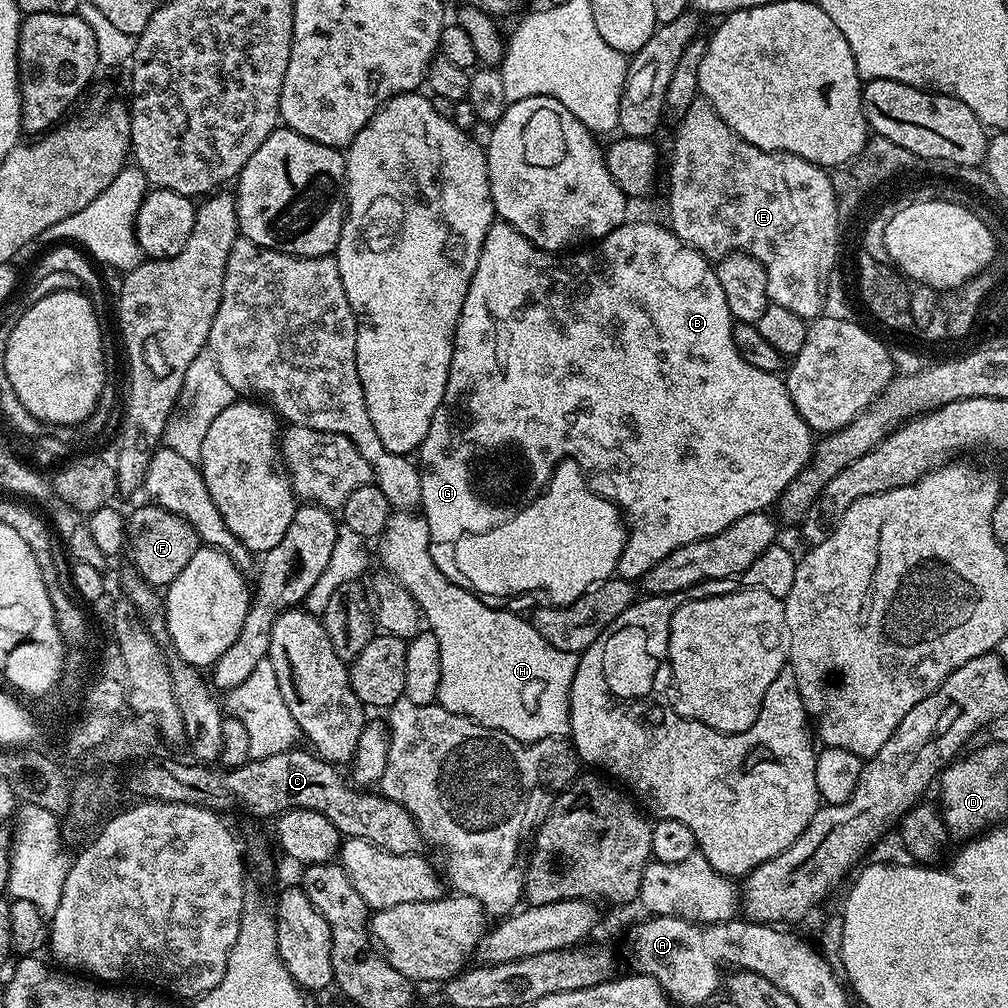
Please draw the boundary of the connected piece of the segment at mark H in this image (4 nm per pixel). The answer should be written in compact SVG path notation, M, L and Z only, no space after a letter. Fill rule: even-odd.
M412 510L393 511L384 532L378 538L378 544L380 556L389 568L387 571L413 596L427 627L438 638L438 647L442 650L442 678L436 695L439 704L487 728L498 729L500 732L510 730L514 732L514 739L520 736L535 738L536 741L544 740L550 737L552 730L557 736L560 730L561 738L570 734L569 728L564 728L569 726L569 722L564 722L569 720L564 718L564 698L569 698L569 688L574 678L572 670L577 670L579 653L550 646L525 617L523 619L512 612L491 608L488 605L491 603L461 586L451 575L448 577L432 557L434 543L423 515Z

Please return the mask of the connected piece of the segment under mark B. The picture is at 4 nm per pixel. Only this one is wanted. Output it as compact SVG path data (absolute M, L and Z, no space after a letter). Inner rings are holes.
M497 218L492 221L490 230L486 230L486 238L482 242L482 250L478 254L478 270L474 270L470 290L466 290L466 302L462 302L462 314L458 318L458 326L456 327L446 390L444 391L442 402L430 422L430 430L426 430L426 438L420 443L418 460L428 460L428 464L432 464L432 472L440 472L440 460L444 460L444 456L440 456L440 452L456 452L456 448L440 448L440 444L444 444L444 440L456 440L456 444L460 444L460 472L464 472L464 460L468 460L468 452L492 452L492 448L508 448L508 444L516 444L516 448L524 448L524 452L528 452L528 456L540 456L540 452L536 452L536 440L540 440L540 448L544 448L544 440L548 440L548 452L552 452L552 456L558 456L561 460L571 458L580 461L580 469L583 470L585 476L590 478L592 487L597 489L601 496L605 496L606 499L612 501L617 508L622 510L622 515L629 531L628 539L632 542L632 552L628 552L628 560L632 560L632 556L636 556L636 572L639 572L643 577L650 571L648 564L654 567L658 562L662 562L662 558L666 558L666 554L674 554L674 550L678 550L678 546L686 546L690 542L710 538L714 534L726 530L726 526L730 526L738 518L746 518L746 514L771 509L771 504L773 507L779 501L780 495L786 490L786 486L790 486L790 482L794 482L794 478L798 478L801 470L807 468L813 459L814 433L802 418L802 414L798 414L798 410L788 393L787 383L777 373L758 370L758 366L746 362L742 358L742 354L738 354L732 337L733 323L730 310L726 306L726 294L722 294L722 286L718 282L715 267L701 252L694 250L689 244L679 240L672 233L671 227L664 225L663 228L660 224L647 224L644 220L638 221L637 224L625 222L619 224L610 234L606 234L601 240L595 241L595 243L585 247L583 250L572 250L567 254L557 254L534 246L534 242L530 242L525 236L518 234L518 230L514 230L514 226L510 226L506 221ZM522 426L539 426L539 431L548 432L548 436L536 436L536 432L521 430Z

